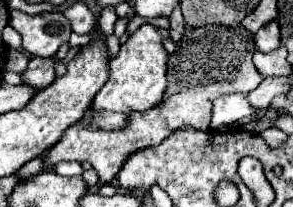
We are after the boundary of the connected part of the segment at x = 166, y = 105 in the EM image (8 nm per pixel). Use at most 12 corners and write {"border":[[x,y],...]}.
{"border":[[245,27],[193,29],[167,59],[157,107],[121,131],[69,127],[45,151],[109,183],[133,151],[209,131],[225,93],[263,81]]}

